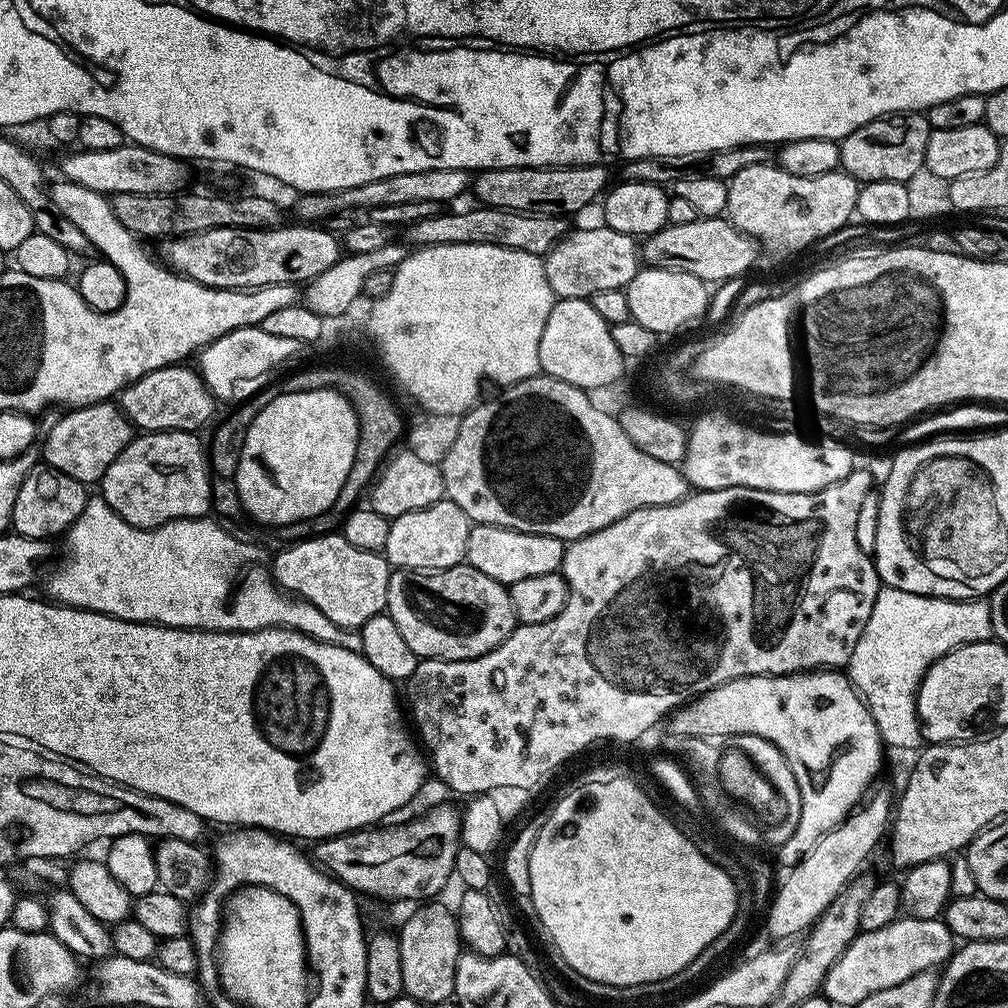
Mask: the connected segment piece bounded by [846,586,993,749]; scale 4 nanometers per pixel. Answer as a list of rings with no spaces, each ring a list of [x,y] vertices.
[[[881,587],[878,598],[874,598],[874,610],[870,610],[870,618],[866,618],[866,630],[862,630],[862,638],[858,638],[858,646],[854,646],[854,654],[850,654],[848,659],[846,675],[852,681],[852,687],[864,697],[878,726],[878,734],[889,749],[919,749],[925,743],[920,729],[920,715],[916,713],[916,691],[920,689],[922,678],[939,656],[963,644],[993,639],[991,609],[991,603],[984,598],[947,600],[941,596],[923,596],[897,588]]]

